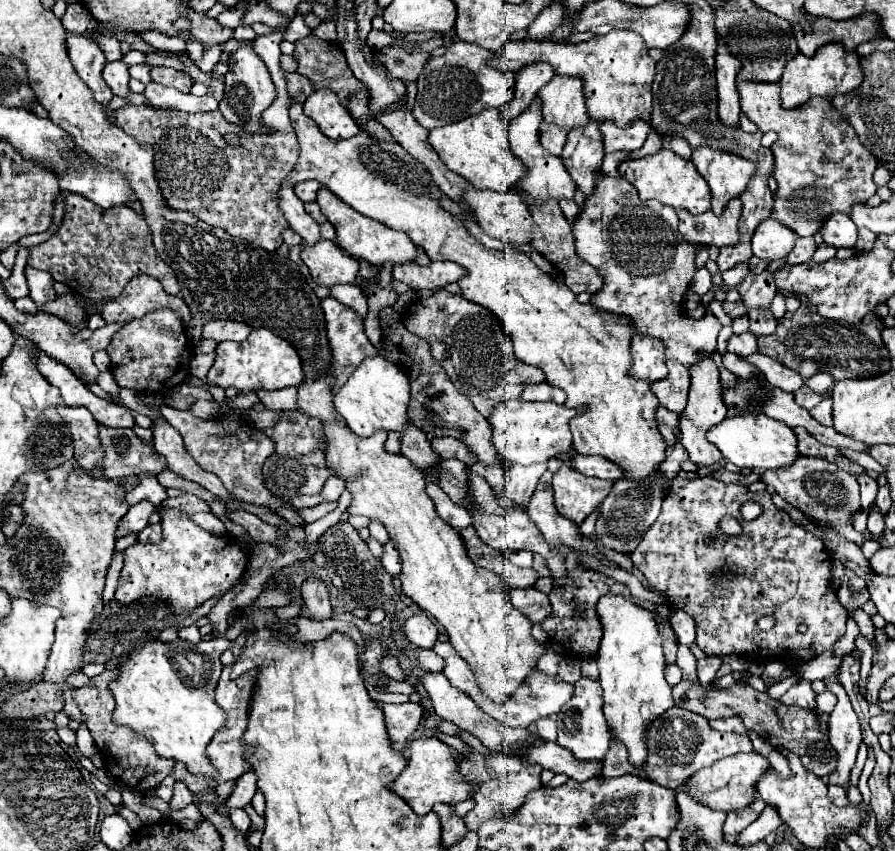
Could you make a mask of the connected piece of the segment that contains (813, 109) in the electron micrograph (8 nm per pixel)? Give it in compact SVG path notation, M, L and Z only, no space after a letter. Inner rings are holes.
M737 82L737 90L747 118L753 120L759 130L775 130L779 134L779 140L771 146L775 152L773 178L777 180L771 218L779 220L783 226L791 226L797 236L815 236L831 214L849 214L851 206L865 204L875 194L875 156L859 142L853 126L827 98L811 98L811 102L795 110L785 110L779 98L779 84ZM803 188L815 188L815 196L807 200L795 198L795 192Z

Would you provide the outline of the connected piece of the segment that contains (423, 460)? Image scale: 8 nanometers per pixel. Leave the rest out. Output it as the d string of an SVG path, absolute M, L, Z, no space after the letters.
M409 424L401 436L403 436L401 454L405 458L409 458L417 470L423 472L423 470L427 470L427 466L433 466L435 462L439 462L439 456L431 450L431 444L425 438L423 430Z

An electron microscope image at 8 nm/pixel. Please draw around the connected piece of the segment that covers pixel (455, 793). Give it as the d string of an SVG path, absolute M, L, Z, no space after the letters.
M425 736L411 742L407 768L397 776L397 780L389 788L399 794L415 810L415 814L425 816L439 802L453 806L471 798L477 784L469 784L463 780L455 760L455 752L447 744L443 744L437 736Z

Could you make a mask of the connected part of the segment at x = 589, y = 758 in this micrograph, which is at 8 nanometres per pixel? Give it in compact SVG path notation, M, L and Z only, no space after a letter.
M581 678L575 682L575 696L557 714L557 744L567 748L581 762L603 762L609 750L611 734L603 716L603 696L597 680Z

